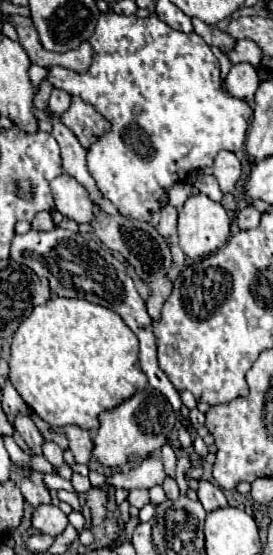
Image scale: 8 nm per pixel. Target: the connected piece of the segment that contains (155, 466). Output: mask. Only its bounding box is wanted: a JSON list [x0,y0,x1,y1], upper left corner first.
[107,456,165,490]

